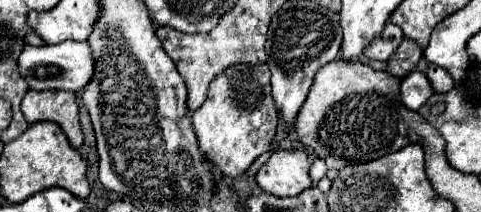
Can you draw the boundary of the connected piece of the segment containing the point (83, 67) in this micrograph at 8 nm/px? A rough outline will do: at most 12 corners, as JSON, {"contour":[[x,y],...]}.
{"contour":[[25,45],[17,69],[29,89],[81,91],[89,45]]}

